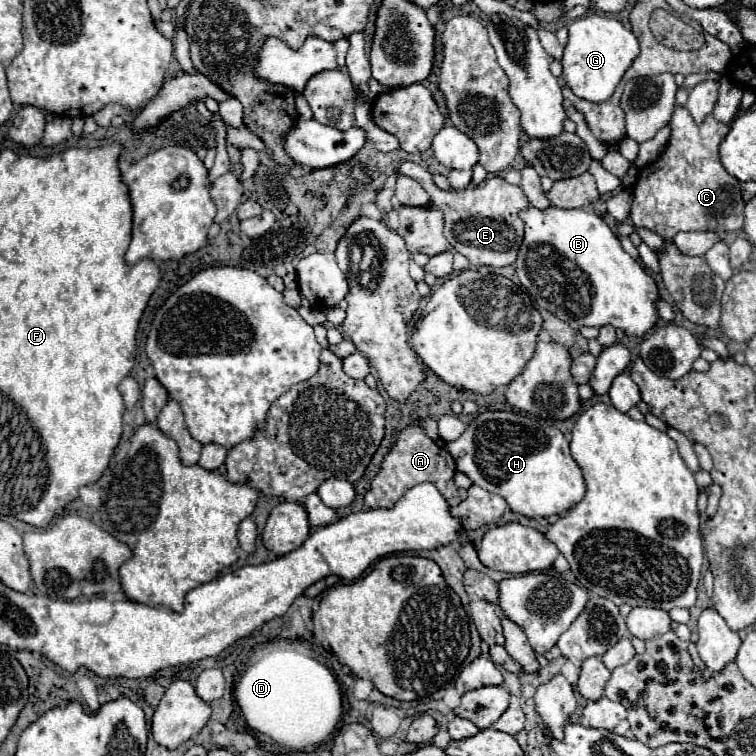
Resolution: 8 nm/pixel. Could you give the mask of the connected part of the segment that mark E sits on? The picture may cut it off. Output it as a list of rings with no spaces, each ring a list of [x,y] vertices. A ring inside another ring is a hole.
[[[404,162],[404,164],[400,164],[398,172],[392,174],[386,180],[384,190],[378,192],[376,204],[378,204],[380,212],[384,210],[384,204],[392,202],[394,184],[396,184],[396,178],[400,174],[416,180],[430,194],[432,204],[436,208],[440,208],[442,214],[444,214],[444,224],[446,224],[444,234],[446,234],[446,238],[450,240],[454,250],[468,256],[470,264],[474,264],[474,266],[480,266],[480,264],[510,266],[510,264],[516,262],[516,254],[518,254],[518,248],[522,244],[522,232],[524,232],[522,220],[518,218],[518,212],[522,208],[528,208],[526,194],[522,192],[520,186],[508,184],[502,176],[490,176],[480,186],[466,188],[466,190],[448,190],[448,192],[444,192],[444,190],[438,190],[434,186],[432,174],[426,168],[422,168],[414,162]]]

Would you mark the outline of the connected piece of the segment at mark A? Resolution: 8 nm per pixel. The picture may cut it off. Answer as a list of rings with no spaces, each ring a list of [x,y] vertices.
[[[412,422],[398,434],[396,444],[384,456],[380,472],[372,478],[370,490],[364,494],[364,506],[394,508],[394,504],[404,496],[404,492],[420,482],[432,482],[440,490],[440,494],[446,498],[448,504],[460,504],[458,488],[454,484],[454,474],[456,474],[454,458],[422,432],[420,422]]]

